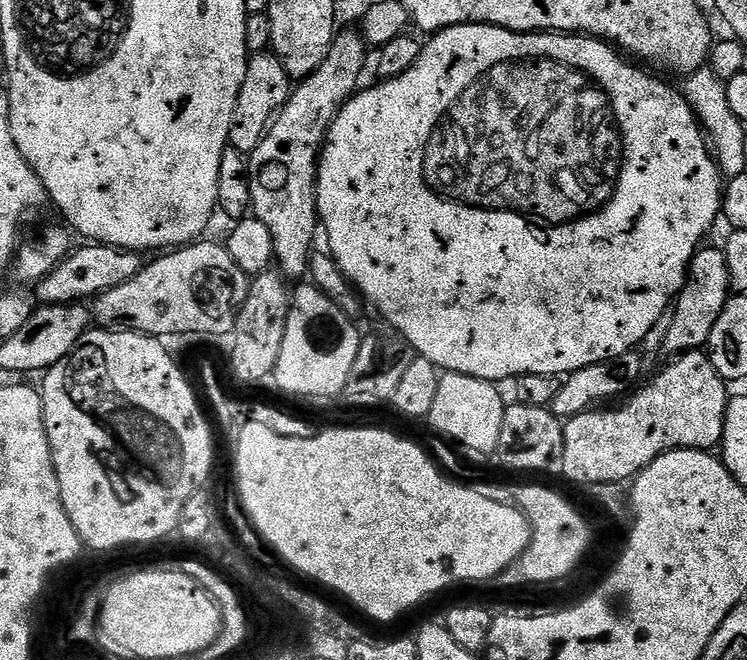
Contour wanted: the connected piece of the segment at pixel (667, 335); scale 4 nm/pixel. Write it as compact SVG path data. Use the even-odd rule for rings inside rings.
M701 247L697 251L686 273L684 288L675 297L674 307L667 321L668 329L664 332L664 348L669 352L669 357L675 358L682 352L703 349L710 338L710 330L714 330L714 322L718 322L718 314L722 314L728 301L730 270L726 266L726 254L723 247L708 247Z

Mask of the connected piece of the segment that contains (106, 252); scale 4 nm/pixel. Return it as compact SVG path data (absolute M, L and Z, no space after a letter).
M93 243L84 247L88 248L77 247L50 275L35 285L34 296L41 305L91 301L103 292L114 290L114 286L122 286L122 282L137 276L142 267L139 252L125 252L122 248L111 248L109 244Z

